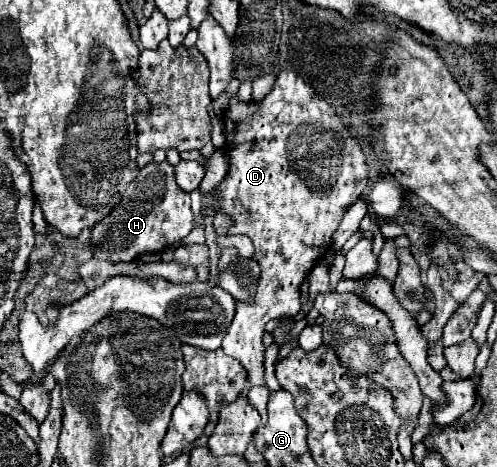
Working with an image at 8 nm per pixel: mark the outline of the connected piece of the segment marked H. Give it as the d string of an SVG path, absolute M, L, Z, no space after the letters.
M149 163L125 187L121 203L91 229L91 243L101 251L123 251L123 261L135 261L141 253L161 253L175 241L181 243L193 227L189 193L183 191L173 173L173 165Z

